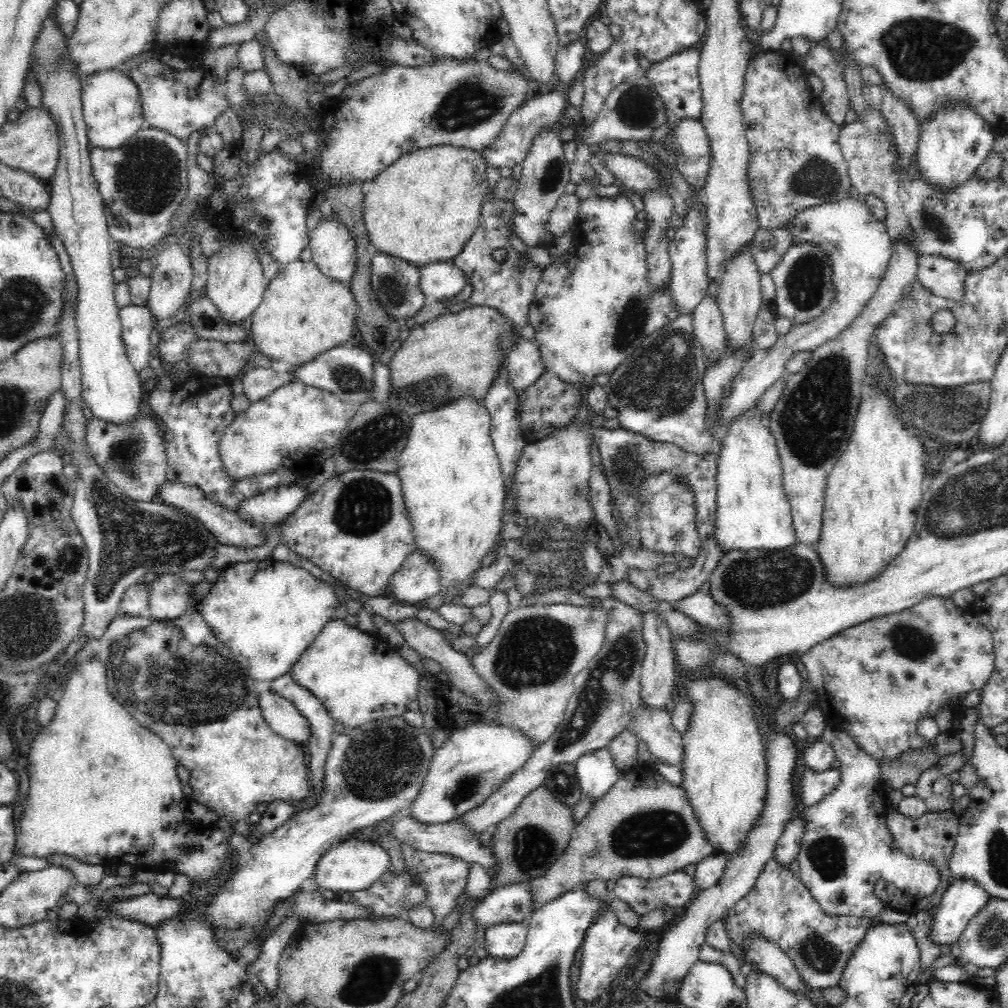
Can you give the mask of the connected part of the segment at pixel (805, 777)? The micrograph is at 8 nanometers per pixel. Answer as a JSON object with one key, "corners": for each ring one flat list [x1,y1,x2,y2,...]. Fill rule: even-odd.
{"corners":[[806,767,800,776,800,797,799,801,804,808,818,804,824,796,828,796,835,790,841,781,839,769,828,769,824,772,814,772]]}

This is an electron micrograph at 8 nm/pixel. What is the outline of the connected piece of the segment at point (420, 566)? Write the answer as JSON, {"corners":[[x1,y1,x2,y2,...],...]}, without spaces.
{"corners":[[412,552,389,578,385,592,395,602,410,605,435,598,437,574,431,560]]}

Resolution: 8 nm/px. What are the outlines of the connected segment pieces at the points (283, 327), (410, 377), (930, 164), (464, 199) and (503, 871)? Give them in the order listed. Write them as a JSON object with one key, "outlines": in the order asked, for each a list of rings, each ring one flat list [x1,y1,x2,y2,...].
{"outlines":[[[300,259,284,265,267,285,259,306,252,314,252,340,258,350,292,366,303,366,323,352,350,344,358,306,348,285,322,275,314,261]],[[465,305,457,314,446,312,437,320,420,326,412,325,404,335,408,334,408,338,402,340,402,346,395,350,389,364,392,385,390,402,394,402,395,406,411,417,443,407,456,399,472,398,478,403,482,402,492,384,500,376,503,362,518,340,518,329,515,327,512,325,512,320,500,314,499,310,486,305,472,307]],[[946,101,921,120,918,130,918,167,921,174,932,186,956,186,966,182,968,177,976,174,978,166,986,160,993,150,996,136,990,124,979,115,974,107,966,101]],[[450,145,418,149,402,155,374,178,363,201,363,214,373,252,392,256,422,268,435,261,452,261,475,234,484,200,488,194,486,164,479,151]],[[543,784,530,792,493,830,490,847,495,858,495,875,491,878,491,890,509,884,528,883,533,877,544,876,564,853,574,827,572,808,556,800]]]}

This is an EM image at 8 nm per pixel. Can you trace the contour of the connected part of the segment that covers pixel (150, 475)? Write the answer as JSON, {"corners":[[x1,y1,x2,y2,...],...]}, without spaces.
{"corners":[[142,416,122,420,117,424,100,420,99,417,87,419,87,445,96,462,112,484,116,485,124,496,138,502,148,502,156,498,166,476,166,448,160,424,152,416]]}

